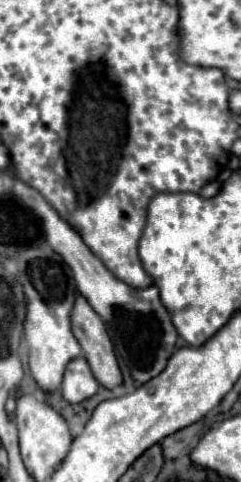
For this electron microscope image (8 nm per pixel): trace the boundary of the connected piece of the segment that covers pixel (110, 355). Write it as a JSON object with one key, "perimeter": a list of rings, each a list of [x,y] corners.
{"perimeter":[[[80,293],[76,295],[76,303],[72,309],[72,333],[76,335],[98,383],[104,387],[120,385],[122,373],[118,369],[118,361],[106,327],[100,315],[96,315],[92,307],[88,307],[88,301]]]}

